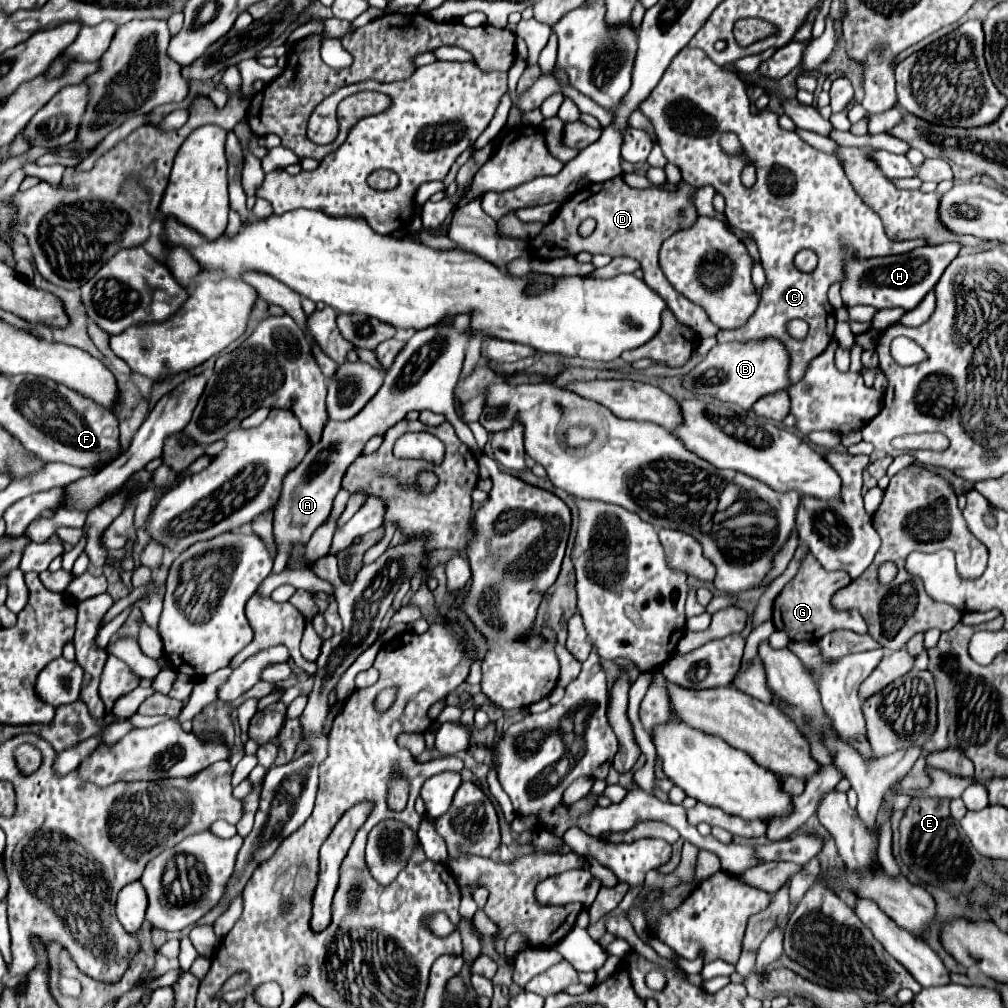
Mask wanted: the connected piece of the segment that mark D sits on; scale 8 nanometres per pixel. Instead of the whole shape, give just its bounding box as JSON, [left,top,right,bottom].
[530,176,718,338]

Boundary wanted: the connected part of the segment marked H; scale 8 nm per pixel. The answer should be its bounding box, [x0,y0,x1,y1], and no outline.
[842,242,962,310]

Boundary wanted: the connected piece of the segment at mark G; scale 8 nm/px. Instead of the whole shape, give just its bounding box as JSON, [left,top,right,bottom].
[772,550,866,642]

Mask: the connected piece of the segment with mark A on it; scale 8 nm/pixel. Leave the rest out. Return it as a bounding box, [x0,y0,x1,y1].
[274,316,476,574]

